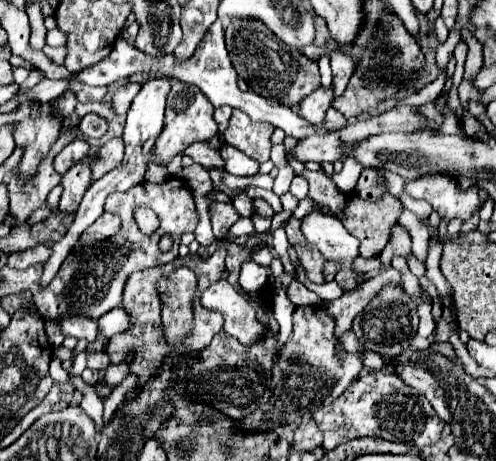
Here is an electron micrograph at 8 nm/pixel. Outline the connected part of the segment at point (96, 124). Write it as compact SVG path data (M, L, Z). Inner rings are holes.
M86 114L86 116L80 120L78 130L80 130L86 138L97 139L107 132L108 124L96 114ZM102 130L104 130L104 132L102 132Z

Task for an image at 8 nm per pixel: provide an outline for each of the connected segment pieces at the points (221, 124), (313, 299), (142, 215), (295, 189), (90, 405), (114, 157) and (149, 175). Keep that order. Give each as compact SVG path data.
M222 106L222 108L216 108L214 110L214 120L218 124L218 134L222 134L226 130L228 120L230 120L230 112L232 112L230 106Z
M293 280L288 286L287 297L295 306L316 306L316 304L322 303L315 292L297 280Z
M136 208L136 210L134 210L134 220L136 220L138 228L140 228L146 236L154 234L154 232L158 230L158 226L160 226L158 216L152 214L150 208Z
M294 176L292 186L290 186L290 192L292 192L298 200L306 198L306 196L308 196L308 182L306 182L302 176Z
M70 378L70 382L76 386L76 390L80 390L84 394L80 406L86 410L86 414L94 420L96 428L102 430L104 428L104 422L102 422L102 398L98 398L98 394L94 390L90 390L90 386L86 386L82 382L82 378Z
M114 137L104 144L98 154L98 158L90 164L92 182L98 180L107 172L116 168L122 162L124 156L124 143L121 138Z
M149 163L147 165L145 181L161 184L168 178L168 176L169 174L165 166L158 166L154 163Z

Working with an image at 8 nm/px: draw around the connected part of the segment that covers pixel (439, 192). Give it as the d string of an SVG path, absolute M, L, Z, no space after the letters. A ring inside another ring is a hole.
M424 176L416 182L406 184L412 198L426 200L442 218L462 218L468 220L480 206L476 186L472 190L460 190L454 178L448 176Z

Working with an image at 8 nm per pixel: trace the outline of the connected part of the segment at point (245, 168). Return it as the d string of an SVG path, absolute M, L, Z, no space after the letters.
M224 144L220 148L220 154L224 158L224 170L234 174L234 176L256 176L260 164L256 160L252 160L250 156L242 154L240 150Z

